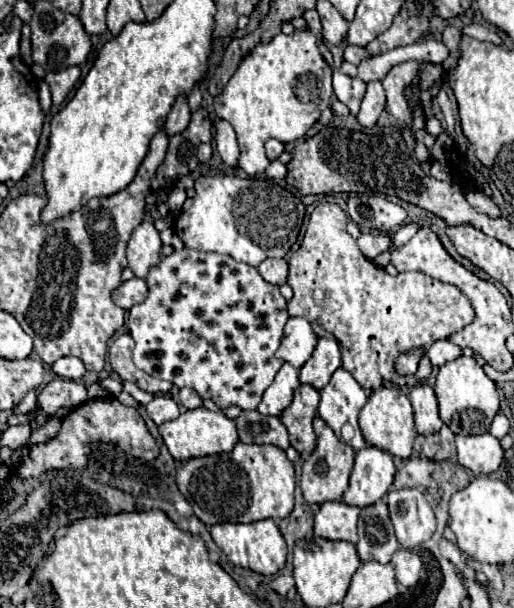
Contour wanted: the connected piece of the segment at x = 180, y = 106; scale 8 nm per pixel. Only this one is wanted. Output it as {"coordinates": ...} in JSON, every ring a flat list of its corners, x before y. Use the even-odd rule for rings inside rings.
{"coordinates":[[179,94,169,116,167,116,167,122,165,122,165,130,169,136,173,134,179,134,187,128,191,120,191,108,189,108,189,102,187,102,187,94]]}

